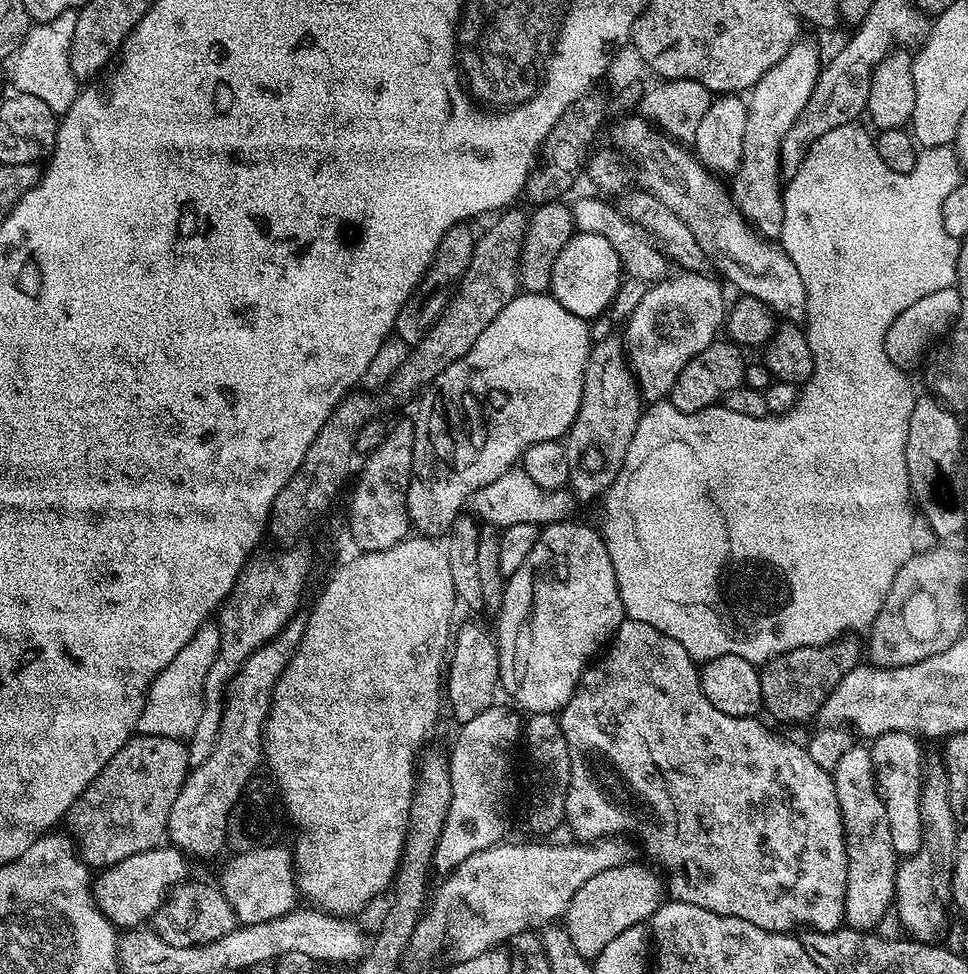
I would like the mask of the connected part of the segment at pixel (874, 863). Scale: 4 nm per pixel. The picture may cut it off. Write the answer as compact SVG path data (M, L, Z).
M850 747L839 759L832 781L836 787L836 807L838 823L844 827L844 919L847 927L861 930L875 929L875 924L889 912L896 897L896 870L898 855L896 844L892 841L893 821L888 820L884 800L881 799L876 787L876 774L872 767L872 754L867 747Z

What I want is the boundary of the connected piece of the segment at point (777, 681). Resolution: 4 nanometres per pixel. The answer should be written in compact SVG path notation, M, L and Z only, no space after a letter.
M841 638L831 644L815 644L792 648L775 656L760 668L760 699L763 707L768 707L776 716L784 720L808 720L815 717L831 695L857 667L859 656L862 656L862 644L856 640Z

